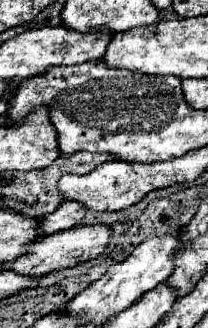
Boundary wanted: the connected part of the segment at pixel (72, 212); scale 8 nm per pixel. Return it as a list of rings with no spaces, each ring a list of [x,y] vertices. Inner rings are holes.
[[[62,202],[62,206],[58,206],[56,212],[44,216],[40,220],[40,234],[54,234],[60,230],[70,230],[74,226],[78,226],[82,222],[82,218],[86,216],[88,208],[82,206],[80,202]]]

